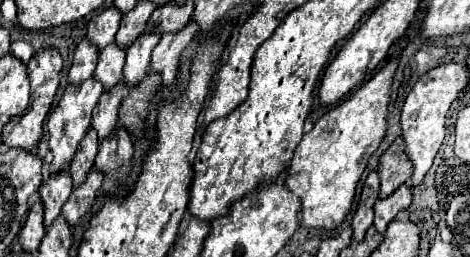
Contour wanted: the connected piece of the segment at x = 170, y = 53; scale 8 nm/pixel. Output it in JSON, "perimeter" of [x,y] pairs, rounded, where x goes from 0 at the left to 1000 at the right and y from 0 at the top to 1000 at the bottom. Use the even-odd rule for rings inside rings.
{"perimeter":[[[406,78],[381,125],[351,125],[343,140],[338,171],[326,195],[321,280],[338,280],[347,304],[347,327],[372,327],[381,218],[398,187],[398,171],[411,156],[419,109],[423,109],[419,86]]]}

